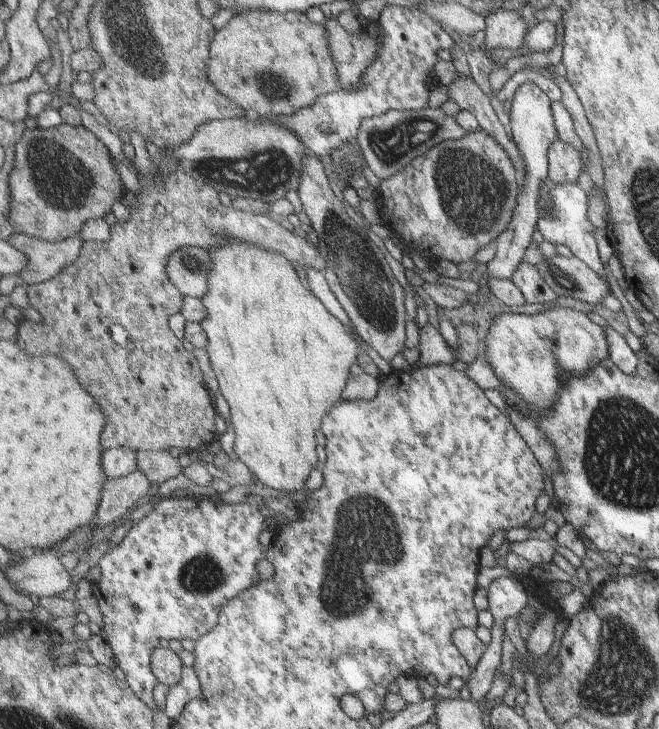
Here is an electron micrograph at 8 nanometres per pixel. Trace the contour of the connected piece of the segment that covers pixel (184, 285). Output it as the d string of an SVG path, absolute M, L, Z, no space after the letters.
M180 249L170 254L167 270L168 278L183 298L199 299L206 293L207 270L195 269Z

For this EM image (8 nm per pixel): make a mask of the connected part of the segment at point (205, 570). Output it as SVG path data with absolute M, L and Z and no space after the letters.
M185 496L181 498L164 499L155 505L146 516L139 519L138 523L126 534L126 536L114 547L107 549L105 554L99 560L100 572L102 574L100 581L96 584L97 594L97 608L101 614L103 627L101 628L100 635L108 642L113 650L115 662L123 677L130 684L130 687L139 695L139 698L150 707L152 711L159 710L156 702L154 701L154 686L155 675L150 666L153 650L155 644L161 638L176 638L181 640L194 640L199 637L205 636L209 633L215 625L218 624L220 617L221 606L234 599L237 594L249 589L250 586L255 586L260 581L259 579L259 562L263 562L265 552L263 552L263 530L267 530L267 519L269 514L261 512L255 505L248 503L227 505L219 500L203 499L193 496Z

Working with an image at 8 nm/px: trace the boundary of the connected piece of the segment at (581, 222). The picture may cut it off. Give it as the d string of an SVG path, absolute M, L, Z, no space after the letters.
M576 183L549 184L548 186L548 215L539 217L537 229L543 240L556 244L563 244L587 267L596 272L606 283L607 279L603 273L603 266L597 255L597 245L593 237L594 226L587 219L585 211L588 208L587 194Z

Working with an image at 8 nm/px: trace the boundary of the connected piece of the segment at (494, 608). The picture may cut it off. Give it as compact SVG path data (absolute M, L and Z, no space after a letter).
M501 577L492 580L486 588L488 609L494 621L503 626L509 616L518 615L527 605L528 596L522 580L515 577Z

